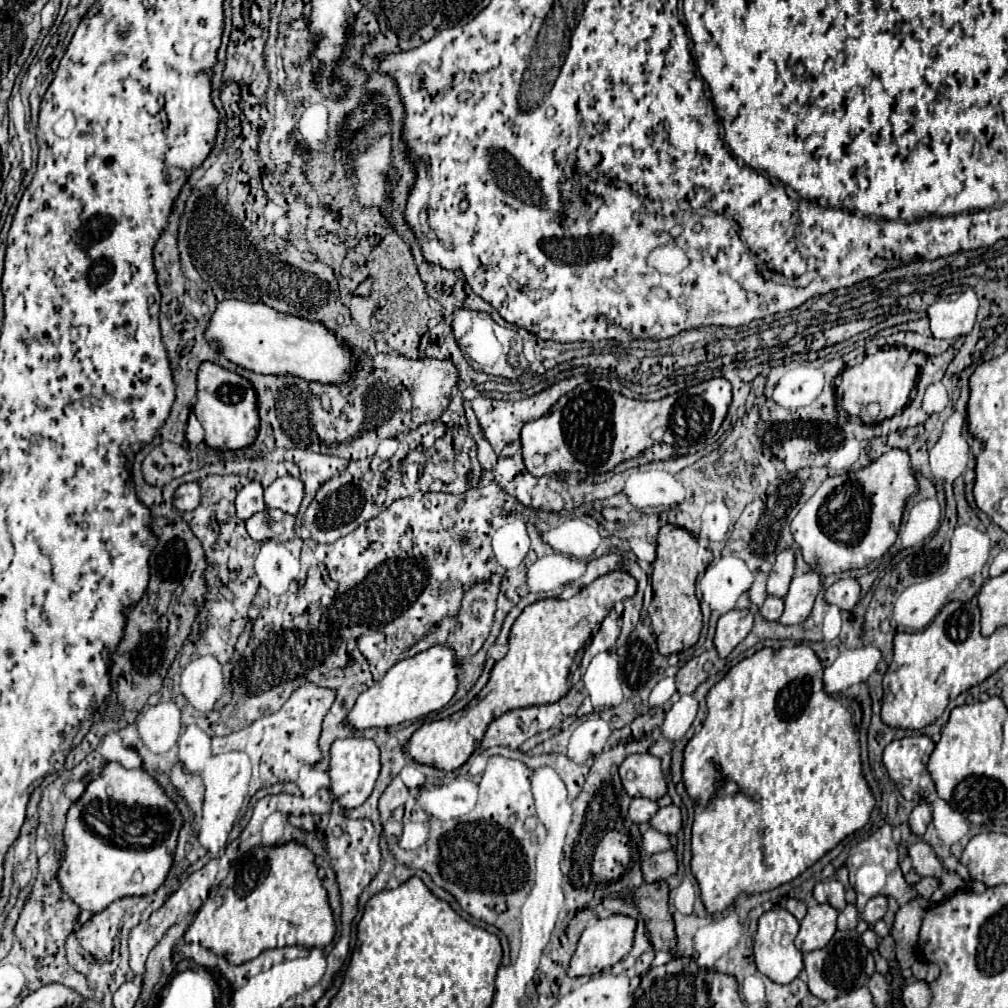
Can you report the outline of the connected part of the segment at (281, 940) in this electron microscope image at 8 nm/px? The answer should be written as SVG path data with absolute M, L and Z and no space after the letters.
M287 842L283 846L259 846L251 850L243 860L235 860L229 876L209 892L209 898L199 908L183 940L199 942L217 956L223 956L229 964L243 964L259 956L263 950L271 950L273 942L277 948L295 944L303 948L325 948L333 940L333 936L335 920L329 908L327 892L317 878L313 854L297 842Z

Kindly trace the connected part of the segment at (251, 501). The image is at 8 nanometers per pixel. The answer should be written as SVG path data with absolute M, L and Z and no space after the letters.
M249 482L235 498L235 508L237 508L237 516L241 520L251 518L253 514L265 510L265 502L263 502L263 488L259 482Z

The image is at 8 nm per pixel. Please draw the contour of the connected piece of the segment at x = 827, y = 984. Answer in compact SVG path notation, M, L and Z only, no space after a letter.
M837 930L835 936L831 938L831 942L815 952L809 952L803 956L805 962L805 972L809 976L809 992L813 996L817 996L819 1000L835 1000L839 996L845 996L861 986L867 984L867 976L865 976L865 958L867 958L867 948L861 940L861 934L857 934L855 930L851 932L841 932Z

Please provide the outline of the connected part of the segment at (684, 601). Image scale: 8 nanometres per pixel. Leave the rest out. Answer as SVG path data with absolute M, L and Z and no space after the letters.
M671 524L661 526L657 536L657 560L653 562L651 576L653 600L648 614L659 644L659 652L663 656L687 650L699 640L703 616L699 600L695 596L695 580L707 568L707 564L711 564L711 560L713 560L711 550L703 548L693 534Z

